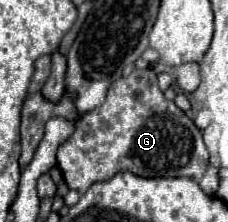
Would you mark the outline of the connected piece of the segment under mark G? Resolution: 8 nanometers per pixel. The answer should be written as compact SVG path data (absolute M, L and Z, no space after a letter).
M135 69L127 77L111 83L105 103L89 113L75 109L75 93L65 91L59 101L49 101L41 93L27 95L21 109L21 169L35 153L35 129L43 129L51 117L63 117L75 123L73 135L57 149L57 169L63 173L69 189L81 195L99 181L109 181L117 173L129 171L139 177L177 177L187 175L199 181L207 169L207 149L201 131L157 87L157 73Z

